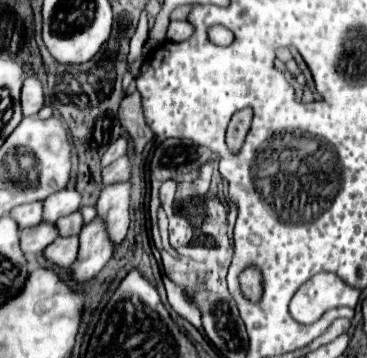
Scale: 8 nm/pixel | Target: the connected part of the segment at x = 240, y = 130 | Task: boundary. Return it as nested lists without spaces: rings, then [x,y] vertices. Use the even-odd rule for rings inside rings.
[[[244,108],[244,110],[238,110],[234,116],[232,116],[232,122],[228,126],[228,132],[226,132],[226,144],[230,148],[230,152],[240,152],[242,144],[244,144],[244,138],[250,130],[250,124],[252,124],[252,108]]]

